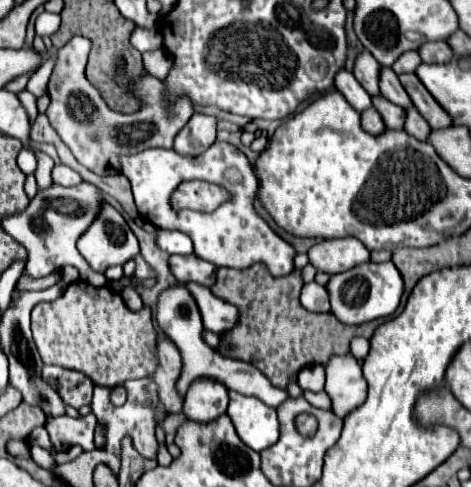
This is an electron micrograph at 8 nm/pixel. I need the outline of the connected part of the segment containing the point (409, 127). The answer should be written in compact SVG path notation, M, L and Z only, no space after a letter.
M409 108L407 110L407 120L405 120L405 132L411 134L413 138L421 140L421 142L427 142L429 140L429 124L423 120L423 116L419 116L419 112L415 108Z

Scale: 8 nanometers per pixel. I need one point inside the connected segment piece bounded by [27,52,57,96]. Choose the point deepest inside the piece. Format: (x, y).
(38, 82)

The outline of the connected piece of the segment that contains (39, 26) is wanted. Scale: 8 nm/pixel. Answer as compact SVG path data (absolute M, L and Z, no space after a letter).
M44 11L43 14L37 16L35 33L37 36L41 36L41 38L43 36L53 36L57 32L57 28L59 28L59 22L61 22L59 14Z

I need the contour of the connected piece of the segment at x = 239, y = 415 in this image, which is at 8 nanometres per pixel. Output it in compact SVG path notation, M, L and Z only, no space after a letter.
M229 390L229 418L239 438L261 452L279 440L279 420L275 408L269 408L255 396L241 396Z

